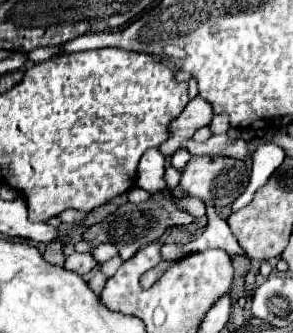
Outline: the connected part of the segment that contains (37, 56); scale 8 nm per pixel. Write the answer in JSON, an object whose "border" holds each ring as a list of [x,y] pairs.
{"border":[[[47,46],[35,48],[30,52],[28,52],[27,54],[29,60],[33,61],[34,63],[41,63],[59,53],[60,46]]]}

